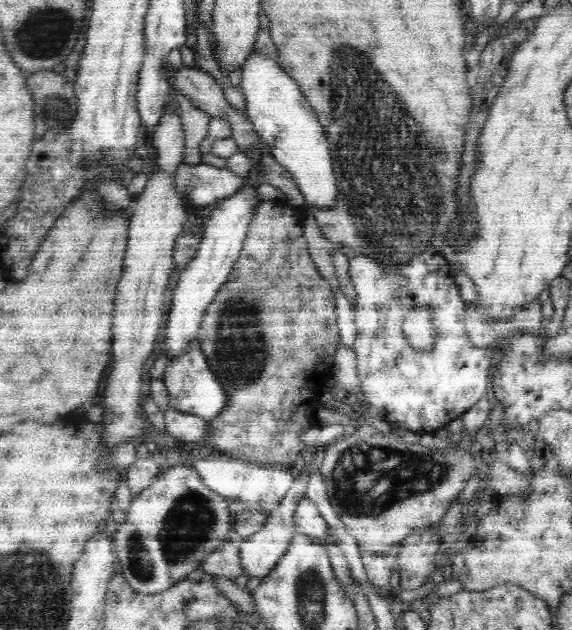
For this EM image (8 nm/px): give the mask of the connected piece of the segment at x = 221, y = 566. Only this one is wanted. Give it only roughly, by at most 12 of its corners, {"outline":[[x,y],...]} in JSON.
{"outline":[[235,539],[207,556],[203,571],[235,580],[246,575]]}

